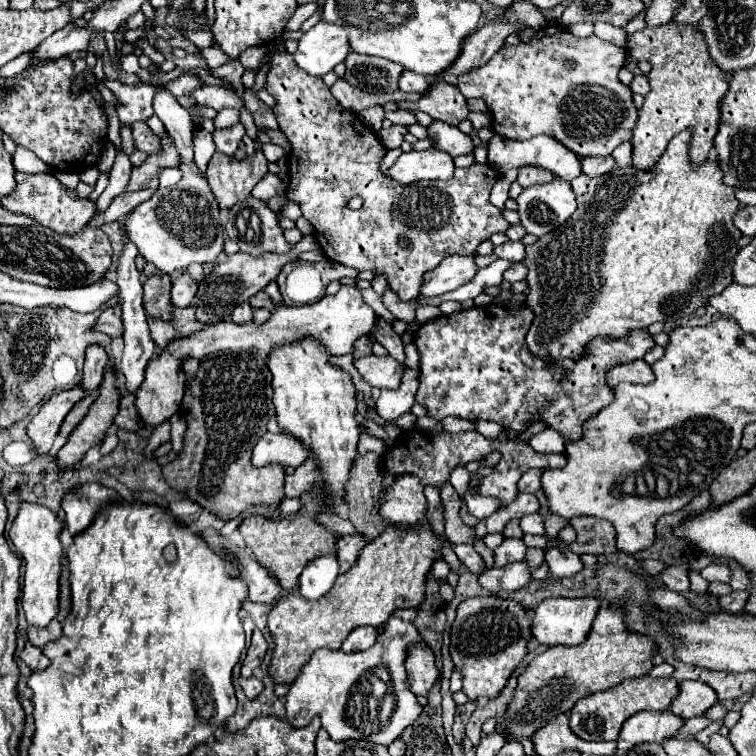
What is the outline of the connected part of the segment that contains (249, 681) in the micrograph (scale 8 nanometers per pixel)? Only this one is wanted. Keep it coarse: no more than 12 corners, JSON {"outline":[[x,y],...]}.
{"outline":[[255,676],[241,678],[239,684],[249,700],[257,698],[263,682]]}

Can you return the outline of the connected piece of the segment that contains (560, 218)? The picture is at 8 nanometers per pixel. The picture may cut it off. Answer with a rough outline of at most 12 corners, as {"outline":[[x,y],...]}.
{"outline":[[561,178],[525,188],[517,202],[523,228],[545,236],[577,208]]}

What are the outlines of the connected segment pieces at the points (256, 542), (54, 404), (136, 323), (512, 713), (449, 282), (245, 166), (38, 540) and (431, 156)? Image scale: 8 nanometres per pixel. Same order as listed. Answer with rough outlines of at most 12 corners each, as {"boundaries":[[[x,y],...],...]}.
{"boundaries":[[[311,488],[295,516],[253,514],[245,546],[287,592],[313,556],[335,554],[337,536],[315,518]],[[57,392],[27,424],[37,454],[51,450],[63,418],[85,394]],[[125,240],[117,286],[123,320],[121,372],[142,384],[155,344],[143,310],[137,248]],[[603,606],[587,640],[517,678],[507,738],[653,668],[653,640]],[[447,256],[425,272],[421,296],[439,296],[473,280],[473,256]],[[215,152],[205,172],[221,210],[245,200],[267,158]],[[23,504],[9,530],[25,560],[27,622],[47,626],[59,610],[63,524]],[[403,152],[387,170],[399,184],[449,180],[449,154]]]}

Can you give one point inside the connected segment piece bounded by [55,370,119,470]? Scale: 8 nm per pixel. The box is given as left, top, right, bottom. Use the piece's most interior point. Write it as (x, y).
(91, 430)

